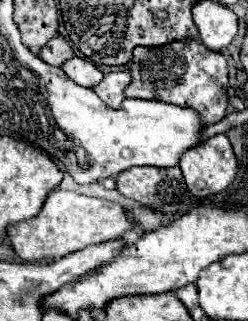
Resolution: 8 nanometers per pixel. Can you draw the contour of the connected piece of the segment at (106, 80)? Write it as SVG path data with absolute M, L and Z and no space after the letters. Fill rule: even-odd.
M129 71L107 73L103 77L103 81L93 87L93 91L99 95L99 99L105 105L111 105L113 109L119 109L121 107L121 101L125 99L123 89L129 85L129 81L131 81L131 73Z

